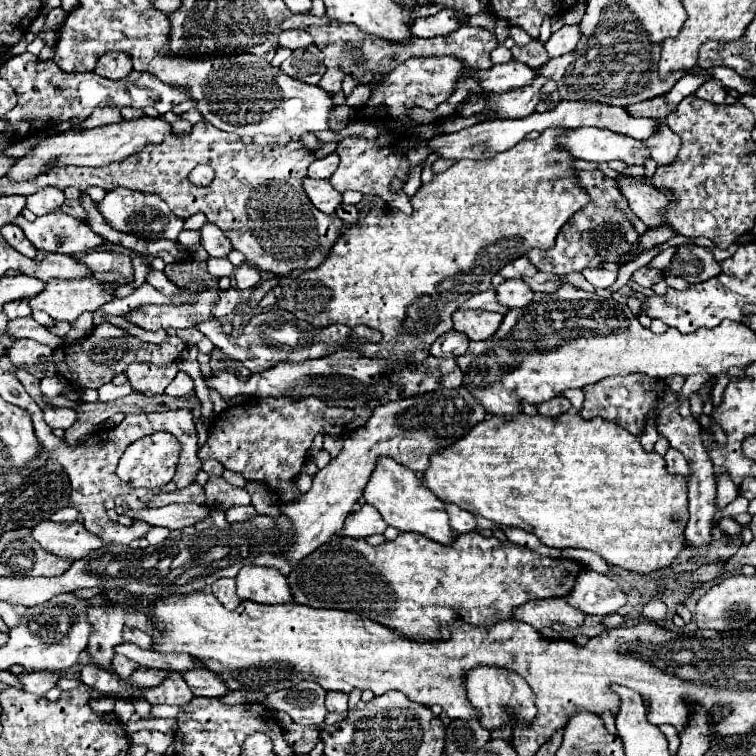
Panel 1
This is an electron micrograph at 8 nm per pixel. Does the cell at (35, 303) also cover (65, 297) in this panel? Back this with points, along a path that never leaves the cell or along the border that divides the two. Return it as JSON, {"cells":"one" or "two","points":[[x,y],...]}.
{"cells":"one","points":[[48,297]]}

